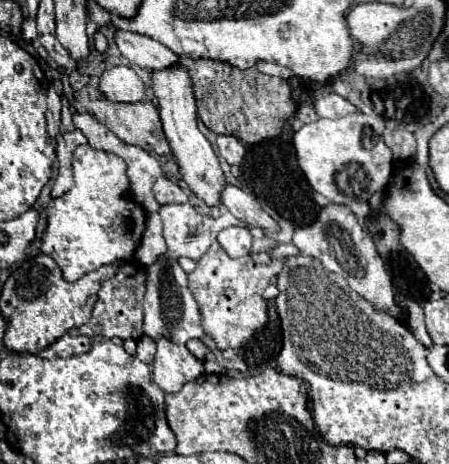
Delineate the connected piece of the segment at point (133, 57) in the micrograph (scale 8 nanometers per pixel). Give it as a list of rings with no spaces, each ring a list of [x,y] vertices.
[[[116,30],[116,46],[120,54],[132,64],[148,70],[164,70],[182,62],[172,50],[168,50],[160,42],[134,32]]]

